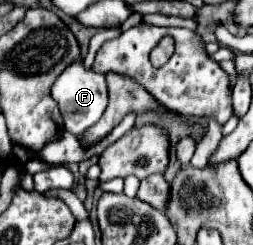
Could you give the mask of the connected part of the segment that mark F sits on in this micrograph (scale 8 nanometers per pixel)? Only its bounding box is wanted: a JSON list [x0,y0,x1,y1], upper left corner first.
[50,60,108,136]

